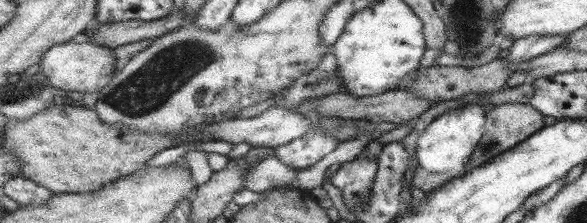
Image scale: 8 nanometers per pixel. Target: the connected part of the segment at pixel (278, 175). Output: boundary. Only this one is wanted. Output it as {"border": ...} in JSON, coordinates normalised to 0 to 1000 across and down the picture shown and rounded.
{"border":[[[468,695],[458,700],[417,767],[414,830],[417,848],[445,870],[468,830],[489,825],[486,803],[496,812],[503,776],[486,776],[492,758],[497,753],[482,735]]]}

